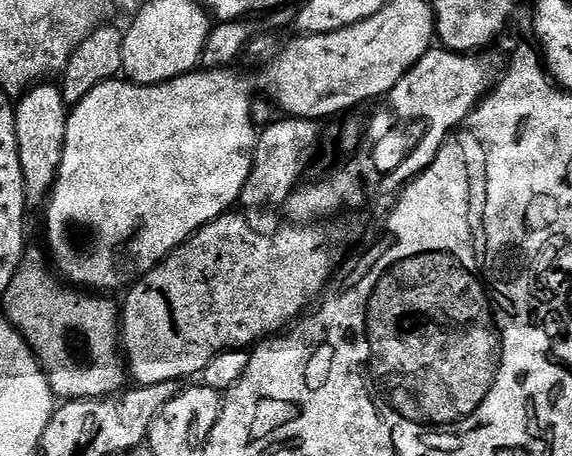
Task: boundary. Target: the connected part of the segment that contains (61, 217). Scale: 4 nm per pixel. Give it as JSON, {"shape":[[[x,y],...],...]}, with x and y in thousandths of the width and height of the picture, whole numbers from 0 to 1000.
{"shape":[[[406,147],[351,149],[348,156],[306,169],[302,178],[285,178],[280,186],[241,186],[222,173],[198,173],[164,191],[164,200],[150,208],[150,217],[124,232],[105,382],[91,404],[91,419],[80,434],[80,456],[75,461],[79,463],[77,502],[84,509],[82,561],[96,596],[121,627],[138,629],[147,638],[189,638],[182,634],[210,632],[215,636],[253,607],[269,583],[288,572],[318,531],[339,518],[353,496],[392,474],[418,443],[420,421],[427,414],[430,393],[441,373],[441,338],[448,331],[448,300],[444,283],[441,292],[441,186],[423,162],[411,160],[413,156]]]}

